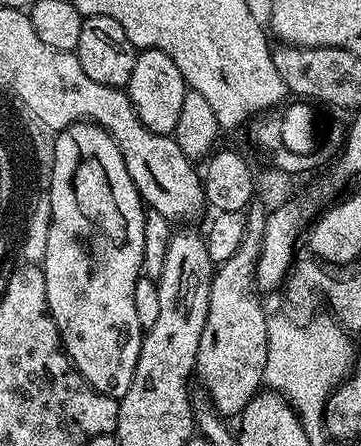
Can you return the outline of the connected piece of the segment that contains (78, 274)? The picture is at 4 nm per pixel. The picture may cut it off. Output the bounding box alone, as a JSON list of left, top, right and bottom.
[40,136,144,399]

